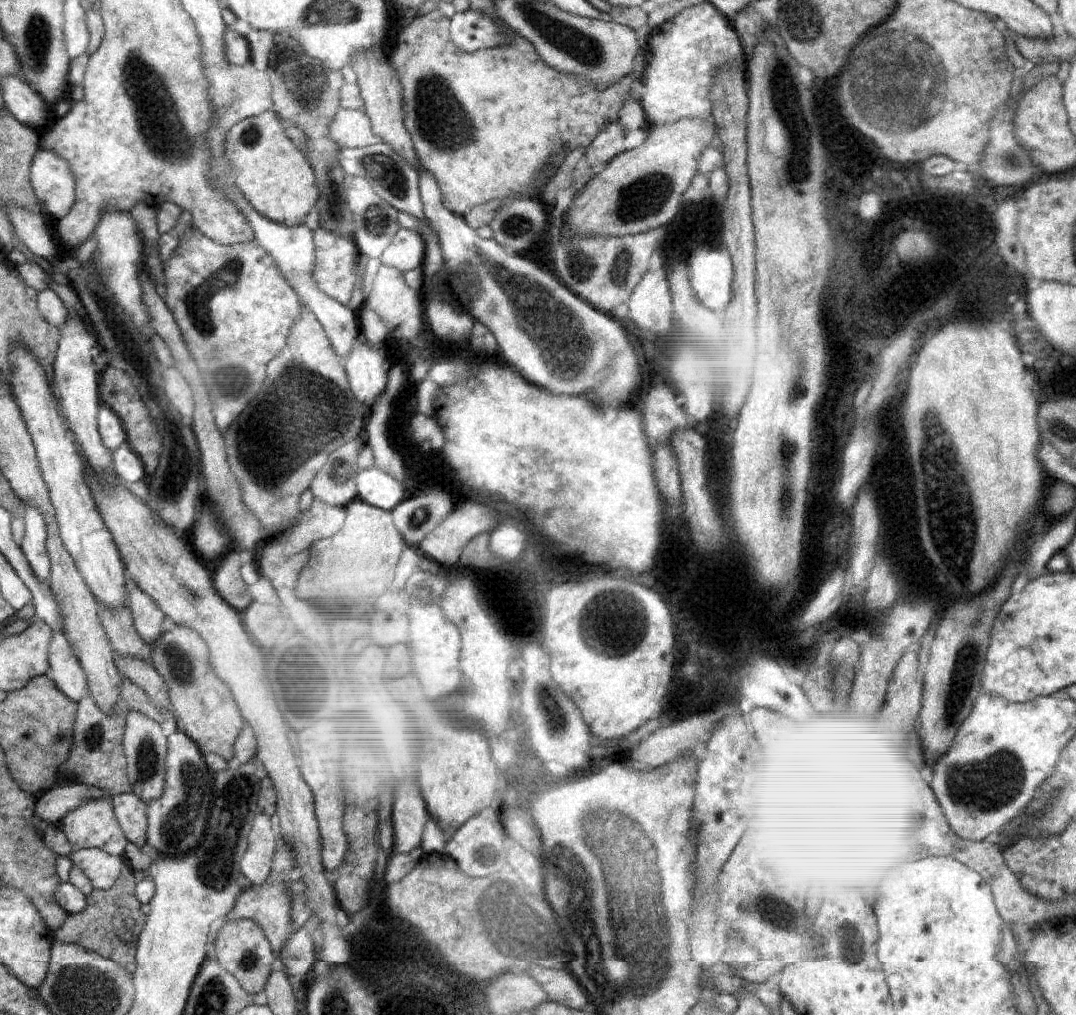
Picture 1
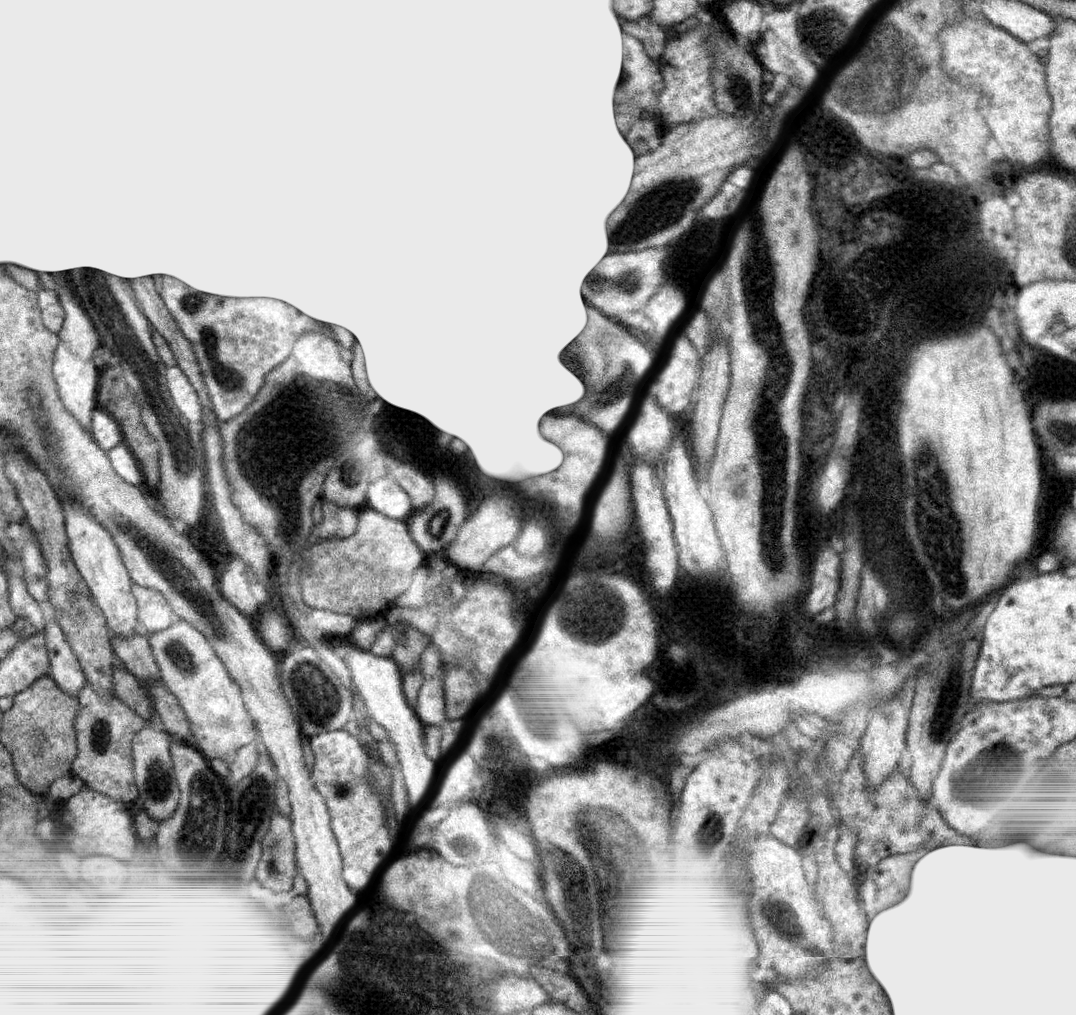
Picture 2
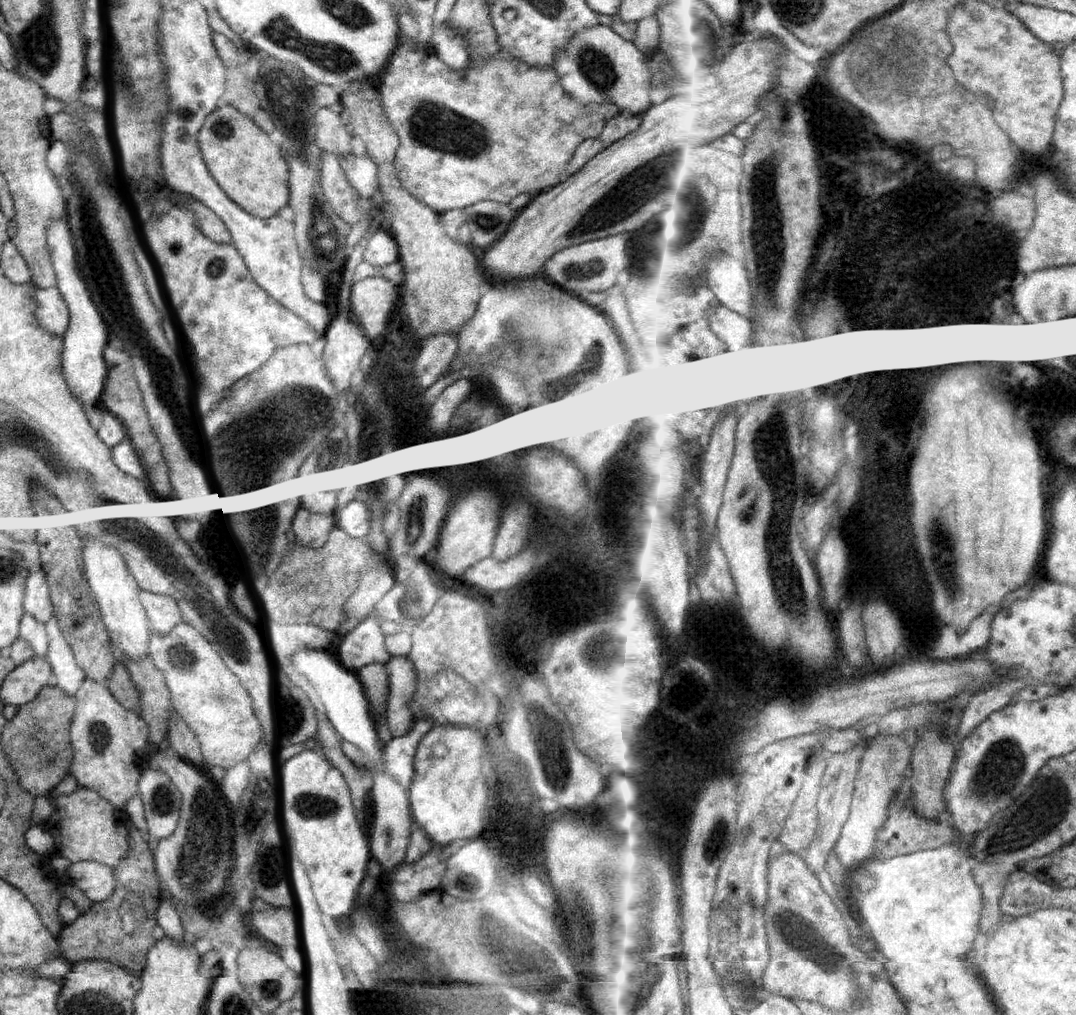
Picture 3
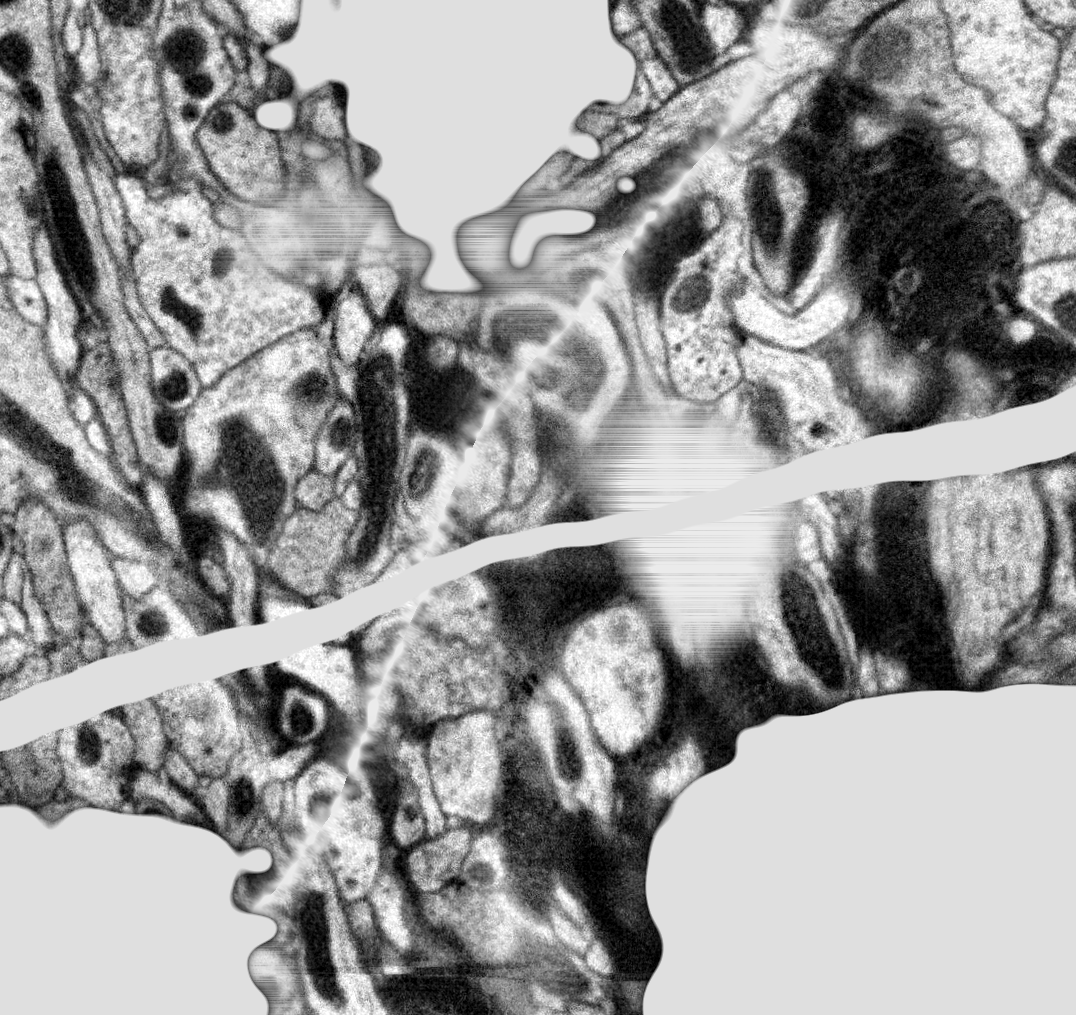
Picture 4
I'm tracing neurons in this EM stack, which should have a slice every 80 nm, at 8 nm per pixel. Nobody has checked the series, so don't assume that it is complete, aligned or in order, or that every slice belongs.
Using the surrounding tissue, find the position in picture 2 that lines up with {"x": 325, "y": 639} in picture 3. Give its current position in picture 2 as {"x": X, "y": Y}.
{"x": 354, "y": 623}

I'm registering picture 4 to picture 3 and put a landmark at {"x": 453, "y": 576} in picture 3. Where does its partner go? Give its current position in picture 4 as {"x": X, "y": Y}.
{"x": 461, "y": 531}

